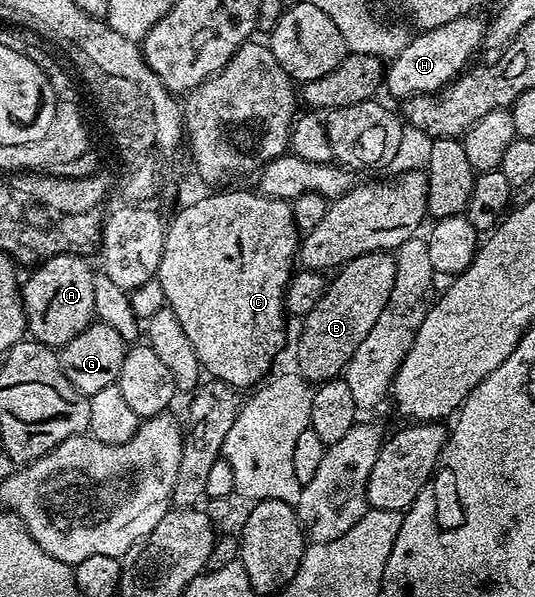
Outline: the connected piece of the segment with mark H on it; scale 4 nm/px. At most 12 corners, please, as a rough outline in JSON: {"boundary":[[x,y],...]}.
{"boundary":[[459,16],[417,31],[386,70],[386,92],[434,94],[465,71],[486,24]]}

